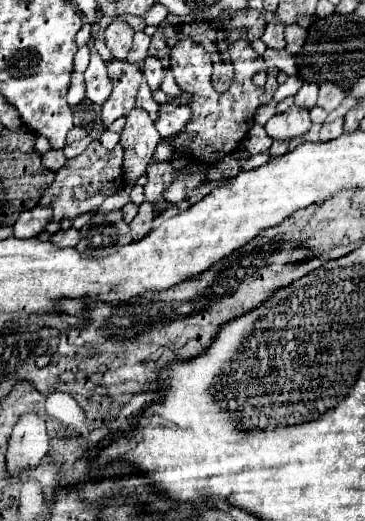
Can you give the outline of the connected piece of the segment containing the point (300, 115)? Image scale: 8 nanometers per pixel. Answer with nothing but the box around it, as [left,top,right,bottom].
[266,106,312,140]

